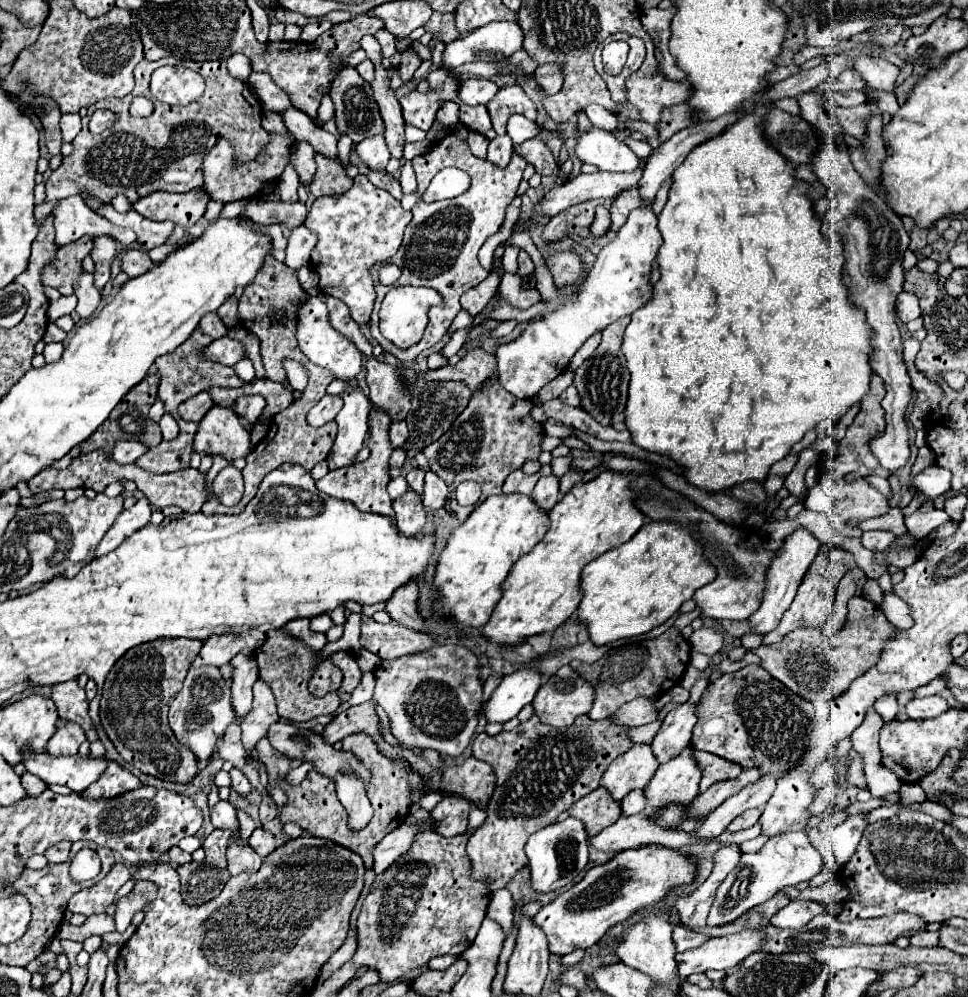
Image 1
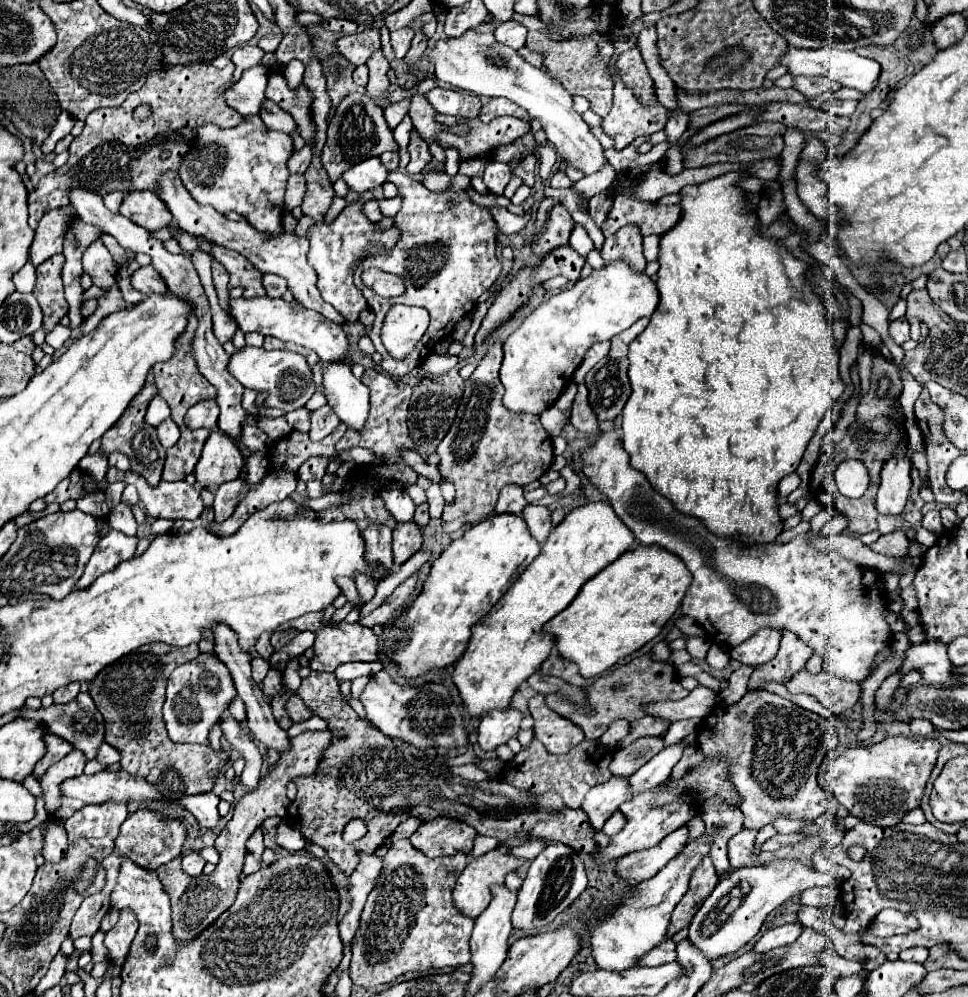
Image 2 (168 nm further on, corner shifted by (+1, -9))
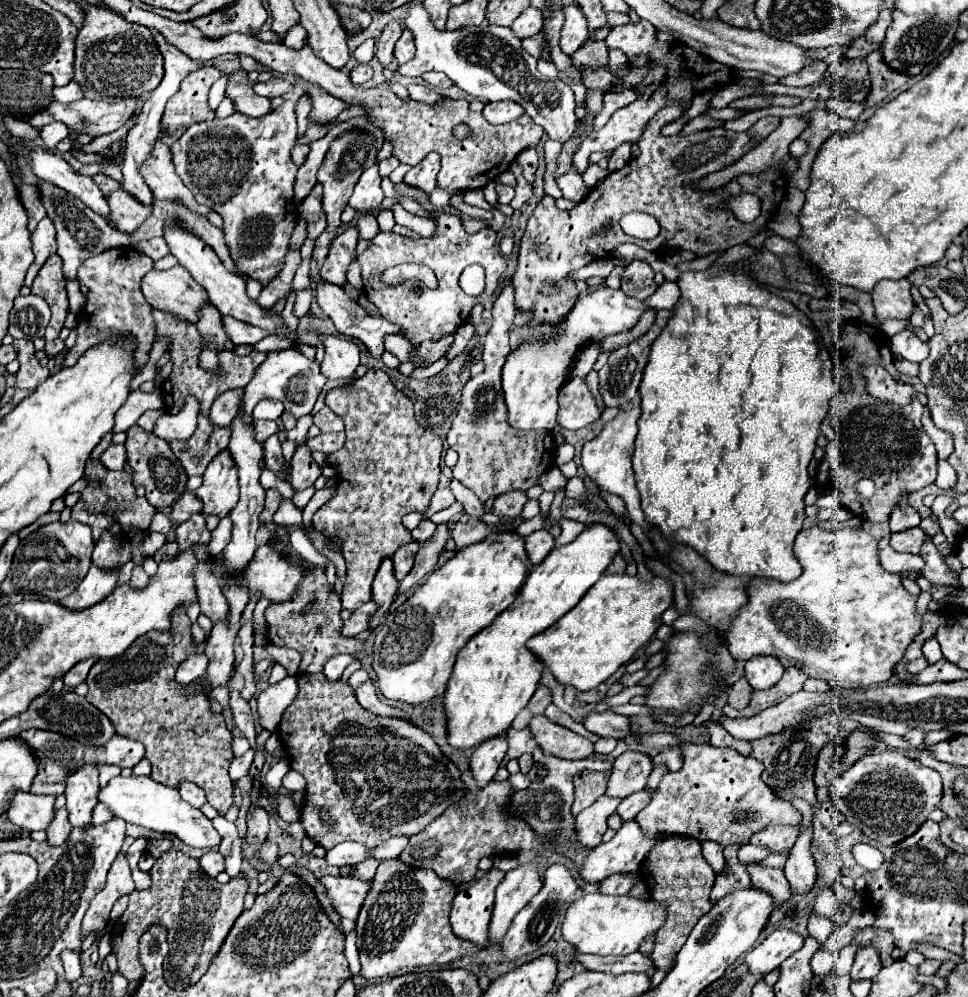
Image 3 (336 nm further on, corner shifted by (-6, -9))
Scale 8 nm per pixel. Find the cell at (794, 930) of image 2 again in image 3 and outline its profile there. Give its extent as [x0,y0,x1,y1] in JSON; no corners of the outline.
[744,930,804,974]

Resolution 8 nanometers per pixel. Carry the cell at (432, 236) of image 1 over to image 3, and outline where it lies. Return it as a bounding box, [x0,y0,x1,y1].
[356,178,506,340]

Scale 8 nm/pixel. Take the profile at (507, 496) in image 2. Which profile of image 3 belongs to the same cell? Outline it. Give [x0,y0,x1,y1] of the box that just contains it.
[492,492,528,518]

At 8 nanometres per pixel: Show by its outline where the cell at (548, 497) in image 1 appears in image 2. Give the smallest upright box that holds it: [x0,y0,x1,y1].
[523,506,551,544]

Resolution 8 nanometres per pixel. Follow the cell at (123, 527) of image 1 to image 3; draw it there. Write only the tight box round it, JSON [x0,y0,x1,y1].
[60,564,120,610]

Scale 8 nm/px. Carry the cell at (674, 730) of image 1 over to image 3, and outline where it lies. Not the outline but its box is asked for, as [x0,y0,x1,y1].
[616,788,654,820]

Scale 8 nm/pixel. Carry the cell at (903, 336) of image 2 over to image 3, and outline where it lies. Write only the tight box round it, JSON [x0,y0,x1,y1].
[890,330,928,362]

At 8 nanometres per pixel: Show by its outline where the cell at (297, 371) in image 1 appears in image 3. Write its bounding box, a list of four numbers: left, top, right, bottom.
[244,348,326,424]

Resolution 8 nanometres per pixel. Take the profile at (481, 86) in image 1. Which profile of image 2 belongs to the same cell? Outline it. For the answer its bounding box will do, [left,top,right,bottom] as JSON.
[425,88,481,118]

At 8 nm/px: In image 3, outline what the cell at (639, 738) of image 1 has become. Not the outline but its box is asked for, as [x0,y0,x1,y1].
[606,750,652,798]

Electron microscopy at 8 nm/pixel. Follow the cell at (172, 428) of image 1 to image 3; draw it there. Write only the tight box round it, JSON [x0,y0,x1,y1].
[154,398,198,442]

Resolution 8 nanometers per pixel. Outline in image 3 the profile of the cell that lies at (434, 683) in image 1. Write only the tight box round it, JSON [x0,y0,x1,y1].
[354,680,408,720]

